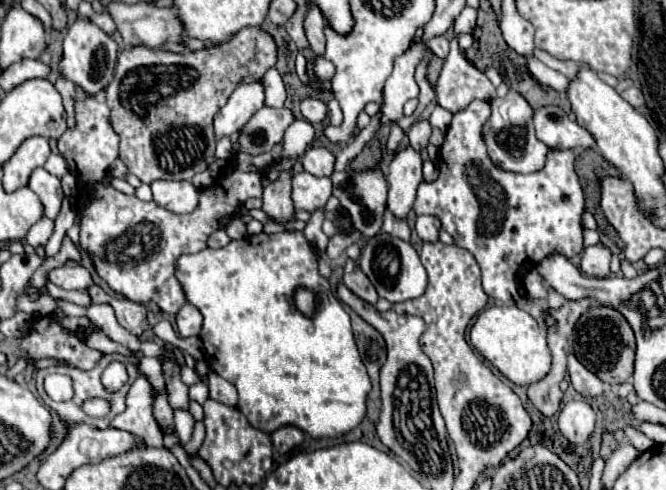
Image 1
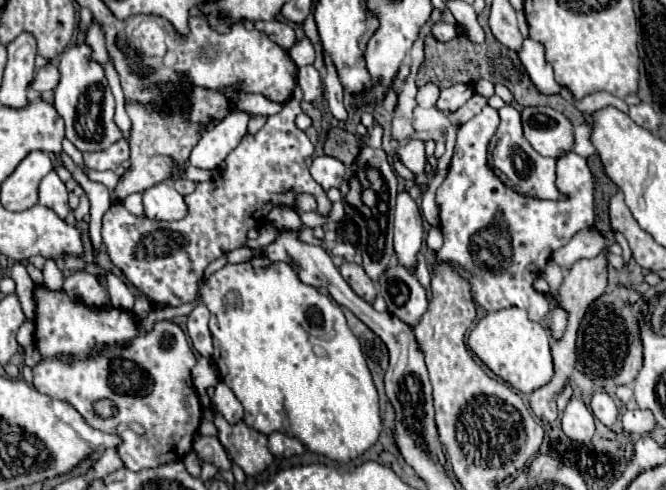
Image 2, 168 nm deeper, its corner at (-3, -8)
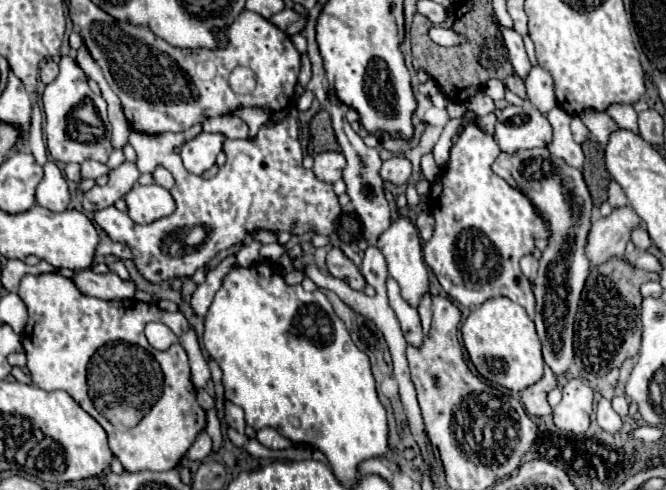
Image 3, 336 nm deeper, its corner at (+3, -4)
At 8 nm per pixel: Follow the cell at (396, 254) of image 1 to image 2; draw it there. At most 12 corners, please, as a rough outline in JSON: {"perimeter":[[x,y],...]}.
{"perimeter":[[406,266],[380,274],[388,312],[410,326],[428,308],[426,288]]}

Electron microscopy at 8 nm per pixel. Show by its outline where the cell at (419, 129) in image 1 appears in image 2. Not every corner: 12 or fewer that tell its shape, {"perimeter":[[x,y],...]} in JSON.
{"perimeter":[[408,140],[400,150],[400,160],[422,174],[426,164],[424,142]]}

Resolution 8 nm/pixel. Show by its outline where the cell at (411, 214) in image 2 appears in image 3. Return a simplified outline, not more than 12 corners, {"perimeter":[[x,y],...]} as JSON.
{"perimeter":[[400,216],[376,246],[400,284],[418,308],[430,292],[420,236]]}

